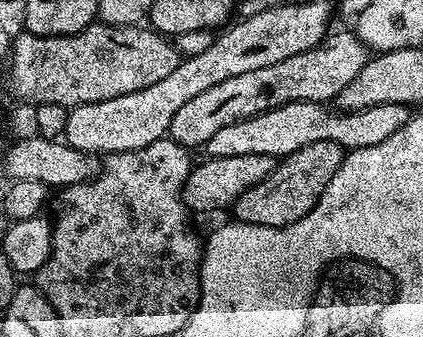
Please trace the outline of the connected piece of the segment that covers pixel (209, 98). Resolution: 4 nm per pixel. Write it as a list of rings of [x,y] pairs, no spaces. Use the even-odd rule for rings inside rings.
[[[353,29],[336,30],[327,33],[316,48],[300,52],[300,56],[288,56],[288,60],[268,64],[268,68],[252,68],[252,72],[220,80],[220,84],[212,84],[212,88],[200,92],[200,96],[192,96],[192,100],[188,100],[188,104],[182,105],[176,116],[172,116],[169,137],[181,146],[202,148],[208,140],[212,140],[212,136],[216,136],[216,132],[220,132],[220,128],[250,118],[253,114],[262,114],[289,102],[326,104],[337,99],[339,92],[359,74],[360,68],[364,68],[368,51]]]

